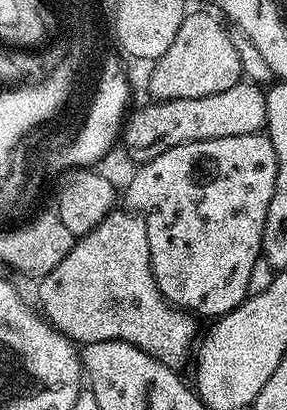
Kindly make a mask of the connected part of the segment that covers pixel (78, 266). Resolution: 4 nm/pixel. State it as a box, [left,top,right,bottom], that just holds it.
[37,208,200,368]

